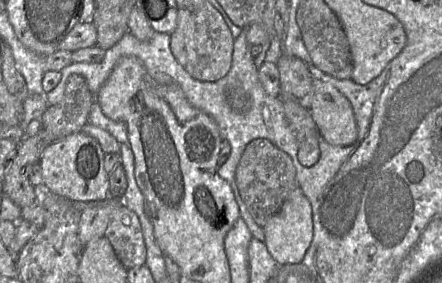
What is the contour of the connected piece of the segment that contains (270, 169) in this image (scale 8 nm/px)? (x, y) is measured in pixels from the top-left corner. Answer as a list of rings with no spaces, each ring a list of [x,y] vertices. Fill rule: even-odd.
[[[263,138],[246,145],[236,168],[235,182],[249,214],[261,228],[280,210],[290,193],[299,187],[291,157]]]

